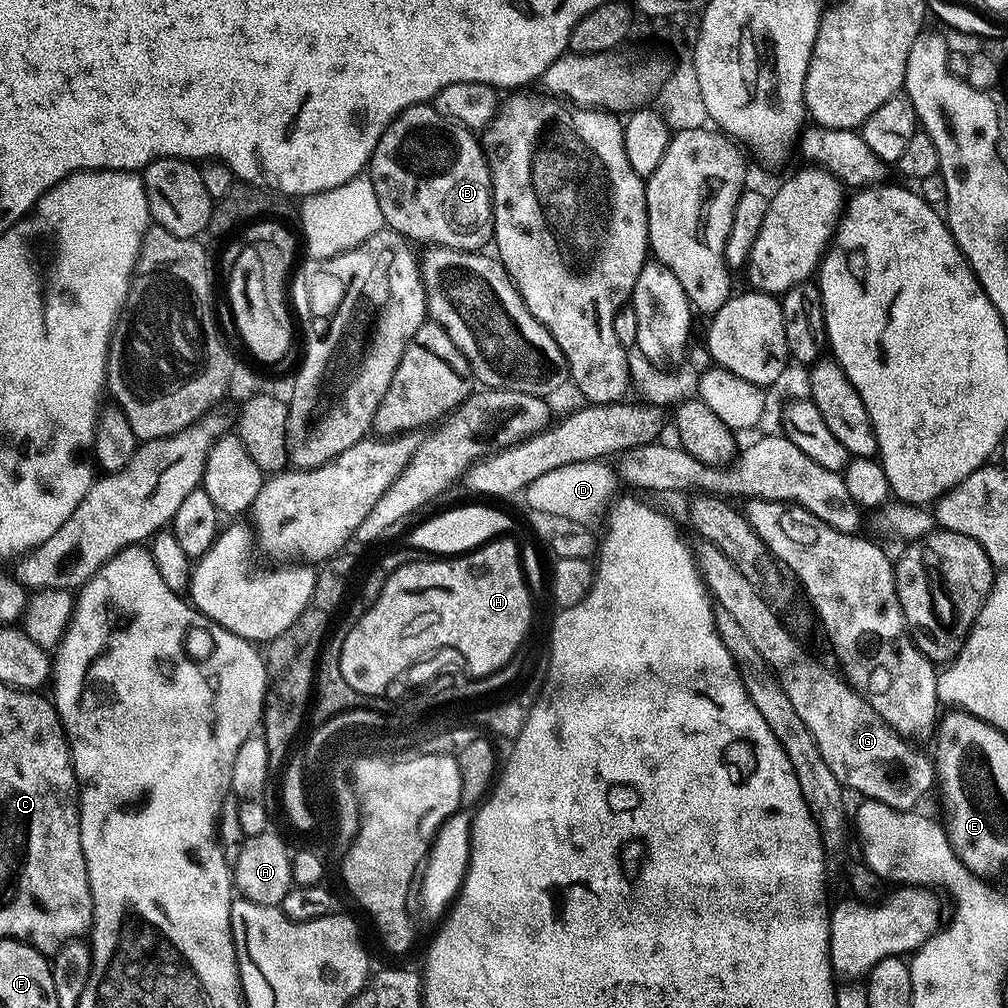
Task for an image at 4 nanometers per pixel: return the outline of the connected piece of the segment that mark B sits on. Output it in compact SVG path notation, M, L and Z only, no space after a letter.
M416 104L412 108L405 108L399 116L393 119L392 123L380 136L376 143L376 149L372 152L370 161L370 179L374 186L374 194L378 194L378 206L382 206L385 225L393 232L399 232L401 236L409 241L421 240L424 246L439 246L441 248L456 248L459 252L479 252L489 247L494 236L492 227L492 169L488 167L488 158L479 139L476 140L469 129L461 124L455 124L442 114L436 112L435 107L428 104Z

